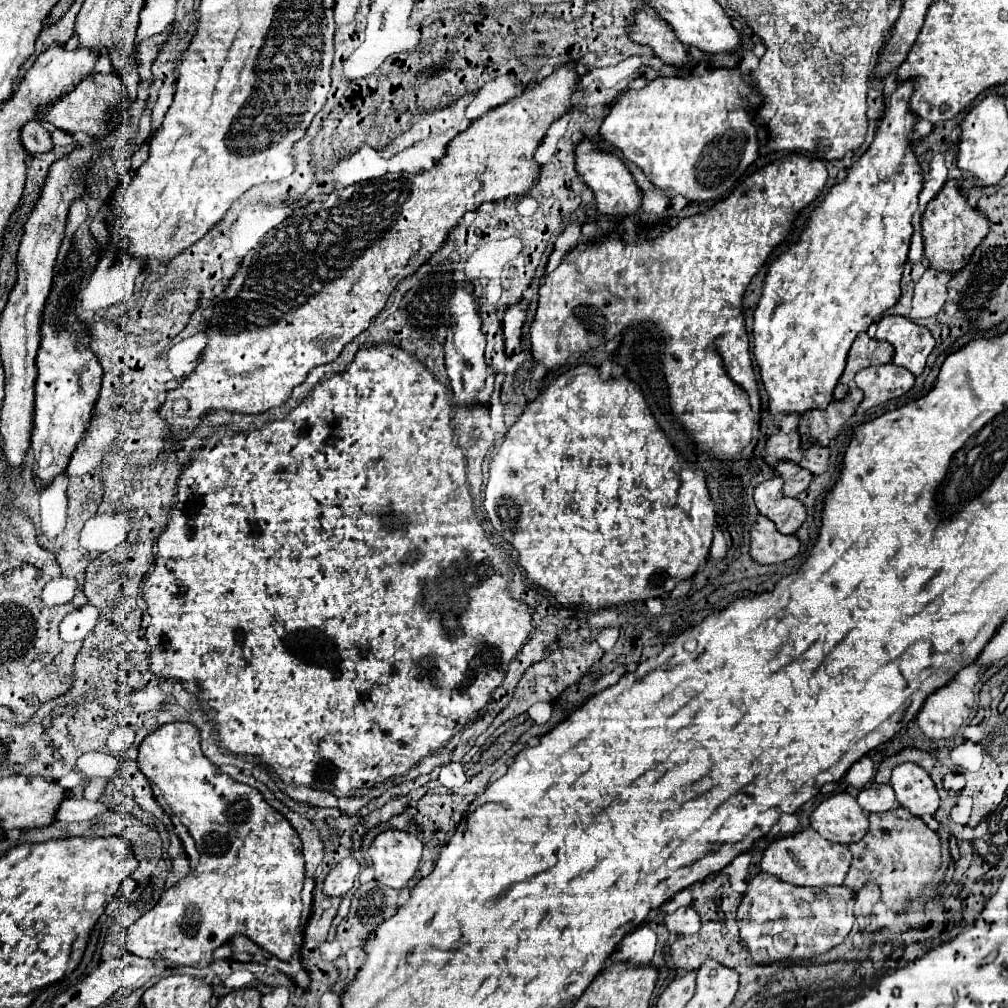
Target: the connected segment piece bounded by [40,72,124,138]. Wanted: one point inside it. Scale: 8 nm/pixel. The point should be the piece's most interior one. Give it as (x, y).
(85, 109)

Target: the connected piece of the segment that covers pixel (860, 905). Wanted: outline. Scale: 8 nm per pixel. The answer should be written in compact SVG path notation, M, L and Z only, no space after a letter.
M866 882L856 894L856 916L870 916L872 906L880 900L880 888L876 882Z

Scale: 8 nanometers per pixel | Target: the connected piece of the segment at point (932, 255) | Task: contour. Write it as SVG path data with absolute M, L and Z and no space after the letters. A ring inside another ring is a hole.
M948 180L940 194L922 212L924 256L928 260L928 266L934 270L946 270L950 274L962 270L972 256L972 250L982 242L988 230L988 218L984 218L976 208L968 204L968 200L962 196L962 190L958 188L958 182Z

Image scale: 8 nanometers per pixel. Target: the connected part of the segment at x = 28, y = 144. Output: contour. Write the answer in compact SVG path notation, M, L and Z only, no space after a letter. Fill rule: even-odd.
M34 120L34 122L28 122L24 128L22 128L22 144L26 148L26 152L32 156L32 154L44 154L48 152L48 148L52 148L52 138L50 134L42 128L40 120Z

